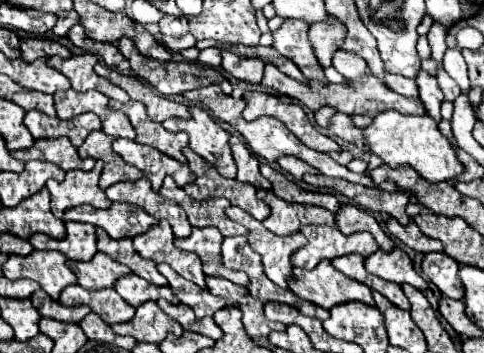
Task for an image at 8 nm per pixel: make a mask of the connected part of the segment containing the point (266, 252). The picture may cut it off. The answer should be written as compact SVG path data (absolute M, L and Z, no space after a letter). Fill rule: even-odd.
M230 206L226 210L226 216L242 224L244 228L248 228L248 244L252 250L256 250L262 256L262 264L268 278L286 290L288 282L292 280L290 256L306 244L306 238L302 236L302 232L292 234L292 238L276 238L276 234L266 230L262 222L258 222L238 206Z

